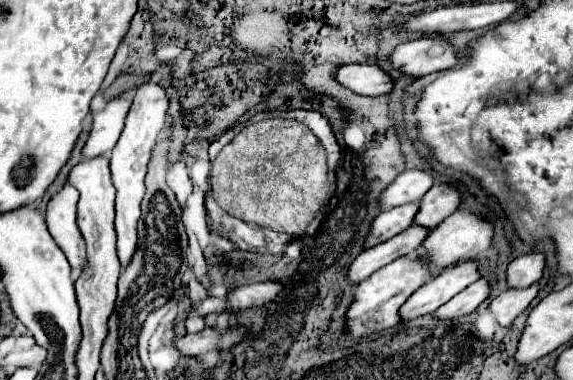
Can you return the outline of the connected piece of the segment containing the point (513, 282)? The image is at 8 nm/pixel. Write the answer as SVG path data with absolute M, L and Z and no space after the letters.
M529 252L529 254L517 256L507 268L507 282L511 288L529 286L543 276L543 268L545 268L543 252Z

